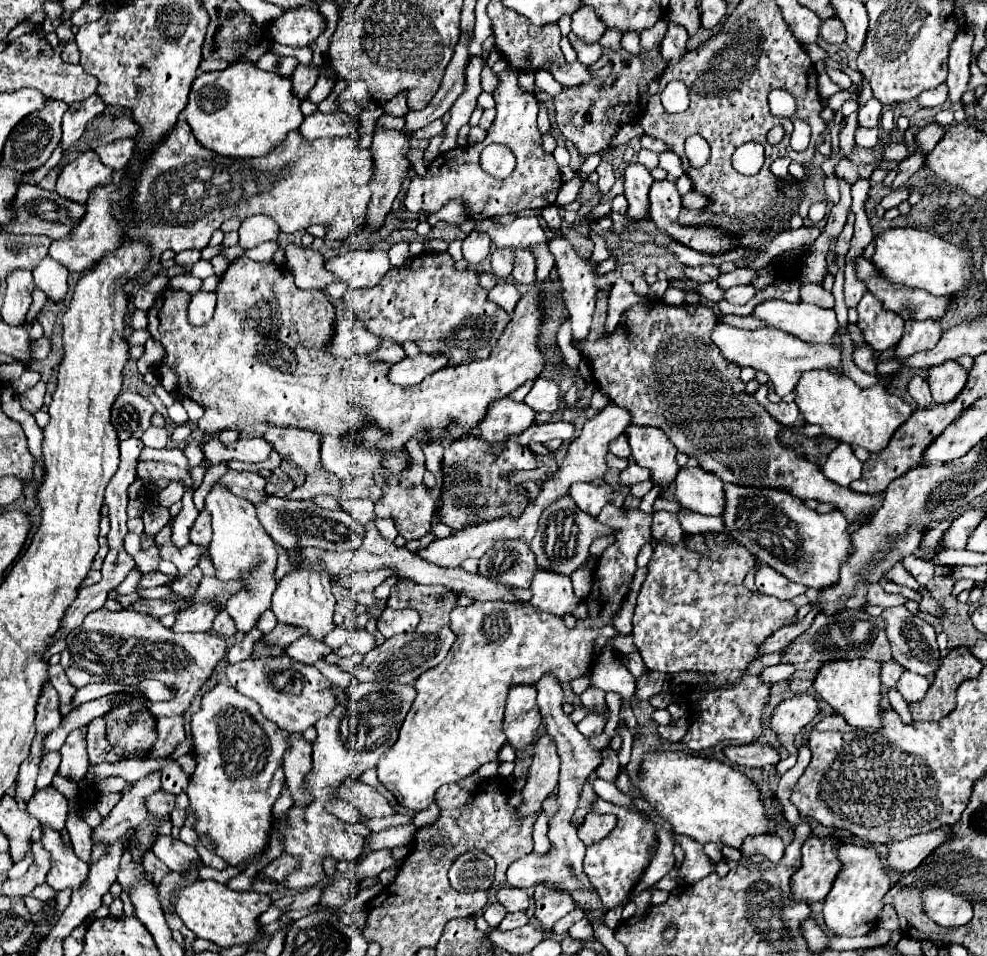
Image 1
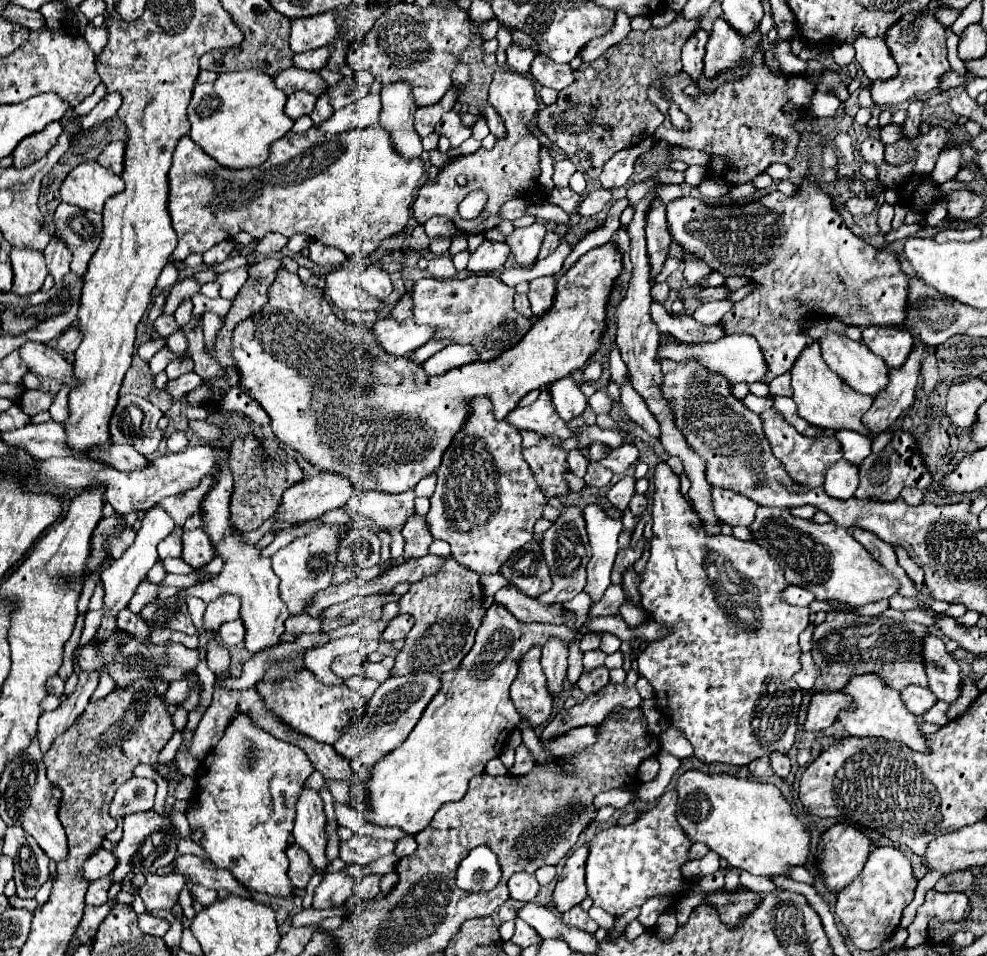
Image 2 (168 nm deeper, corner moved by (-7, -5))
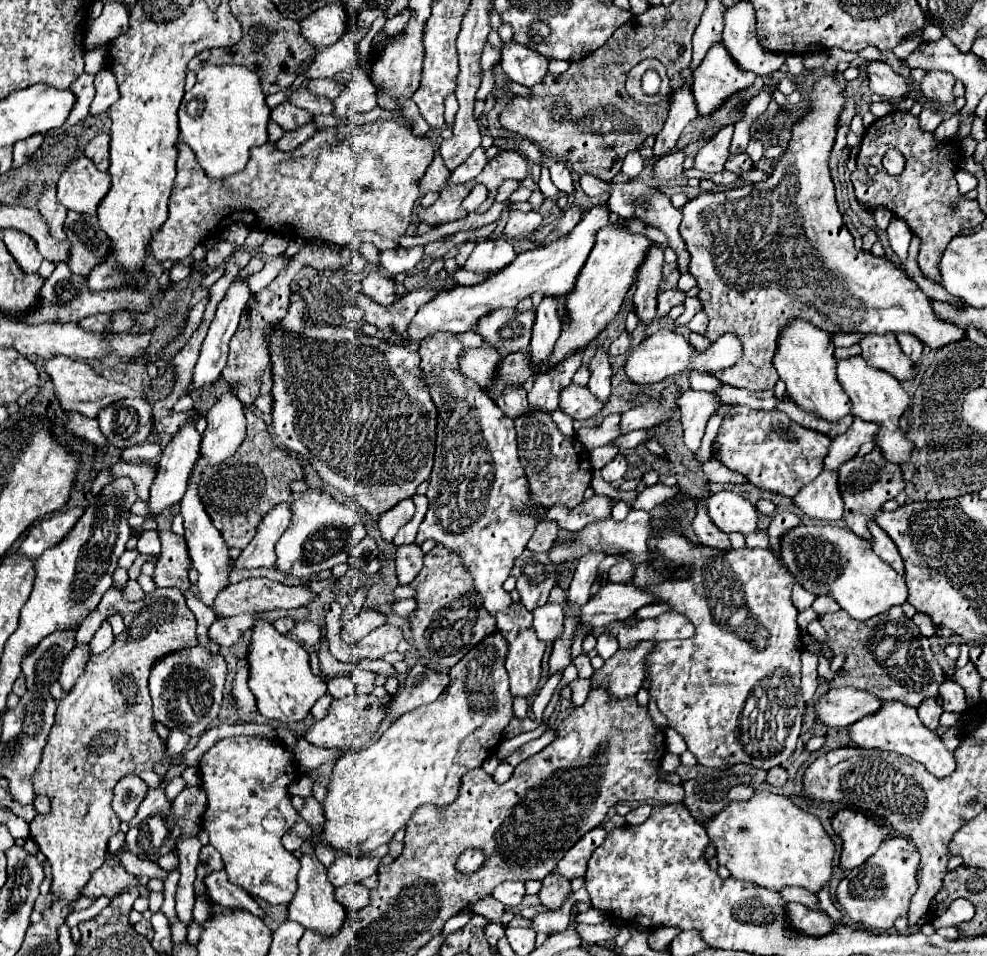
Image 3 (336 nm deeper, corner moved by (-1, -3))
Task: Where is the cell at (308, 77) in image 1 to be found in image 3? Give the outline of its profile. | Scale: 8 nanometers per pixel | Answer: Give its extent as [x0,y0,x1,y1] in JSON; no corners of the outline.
[271,102,311,130]

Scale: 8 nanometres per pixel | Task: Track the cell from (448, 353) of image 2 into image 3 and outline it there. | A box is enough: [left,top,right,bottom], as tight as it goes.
[457,348,503,388]

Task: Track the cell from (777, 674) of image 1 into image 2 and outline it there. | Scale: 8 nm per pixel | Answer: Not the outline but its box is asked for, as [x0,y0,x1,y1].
[795,652,817,690]

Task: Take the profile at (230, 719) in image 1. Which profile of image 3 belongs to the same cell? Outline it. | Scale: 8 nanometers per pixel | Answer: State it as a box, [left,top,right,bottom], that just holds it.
[199,736,299,904]

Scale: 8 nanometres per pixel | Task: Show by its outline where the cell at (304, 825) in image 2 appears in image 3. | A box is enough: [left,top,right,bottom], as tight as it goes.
[289,840,345,936]

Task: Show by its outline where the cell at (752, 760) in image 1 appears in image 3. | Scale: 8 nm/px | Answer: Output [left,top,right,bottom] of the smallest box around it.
[767,766,787,786]

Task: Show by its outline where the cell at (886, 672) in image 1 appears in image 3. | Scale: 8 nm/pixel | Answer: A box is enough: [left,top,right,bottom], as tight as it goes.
[917,698,943,730]

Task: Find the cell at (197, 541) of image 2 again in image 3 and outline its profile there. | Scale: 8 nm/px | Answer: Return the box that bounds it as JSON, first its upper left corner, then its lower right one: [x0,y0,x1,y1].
[155,530,191,592]

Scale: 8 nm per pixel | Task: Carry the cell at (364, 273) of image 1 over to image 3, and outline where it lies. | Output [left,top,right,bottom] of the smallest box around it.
[361,272,395,304]

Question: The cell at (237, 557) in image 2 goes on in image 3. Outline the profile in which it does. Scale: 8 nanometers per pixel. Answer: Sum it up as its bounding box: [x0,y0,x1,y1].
[247,614,327,722]

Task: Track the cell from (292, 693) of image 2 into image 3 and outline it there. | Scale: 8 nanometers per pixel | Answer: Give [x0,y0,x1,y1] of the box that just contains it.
[305,694,383,750]

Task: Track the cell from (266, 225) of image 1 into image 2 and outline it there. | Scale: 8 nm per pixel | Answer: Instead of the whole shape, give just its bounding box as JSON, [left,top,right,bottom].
[257,234,287,254]

